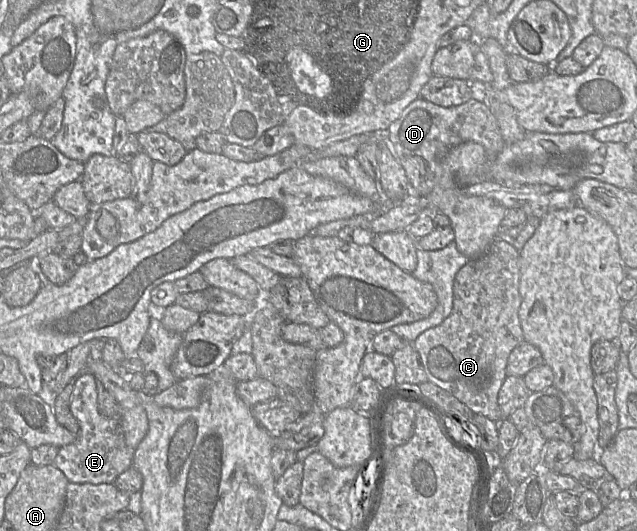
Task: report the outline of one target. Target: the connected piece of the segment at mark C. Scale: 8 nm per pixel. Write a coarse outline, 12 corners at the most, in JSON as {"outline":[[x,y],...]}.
{"outline":[[520,251],[456,274],[453,310],[411,344],[428,381],[500,423],[524,341]]}

